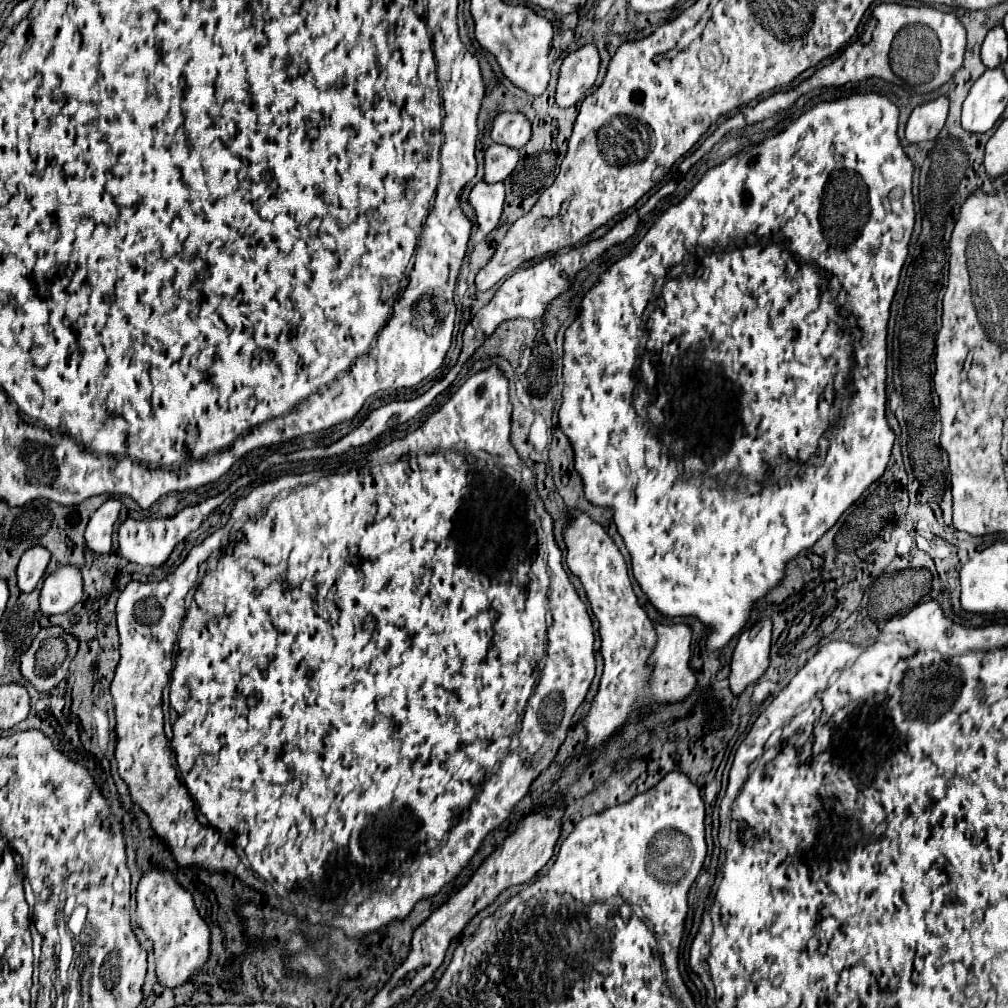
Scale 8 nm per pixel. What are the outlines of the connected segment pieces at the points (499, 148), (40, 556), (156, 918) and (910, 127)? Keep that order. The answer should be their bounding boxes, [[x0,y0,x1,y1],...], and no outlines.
[[483,145,519,183],[17,547,49,593],[137,867,209,989],[905,97,949,145]]

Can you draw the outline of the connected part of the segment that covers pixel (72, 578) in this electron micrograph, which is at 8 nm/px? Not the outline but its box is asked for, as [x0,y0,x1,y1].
[39,565,81,617]

